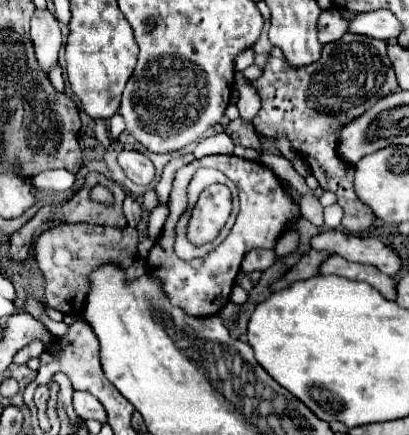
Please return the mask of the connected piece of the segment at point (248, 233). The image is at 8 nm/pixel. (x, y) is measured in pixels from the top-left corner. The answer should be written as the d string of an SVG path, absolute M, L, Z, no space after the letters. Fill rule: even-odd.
M207 155L203 159L197 159L197 161L181 167L175 175L171 199L169 199L167 207L169 207L169 217L163 225L159 239L155 241L155 245L151 247L151 251L147 255L147 273L151 277L157 277L157 281L163 287L163 293L167 295L167 299L171 299L171 303L175 307L181 307L187 315L193 315L193 317L217 315L229 303L231 287L241 269L243 255L251 249L273 249L277 243L277 237L281 235L285 225L289 225L299 215L297 205L285 193L277 175L269 167L265 167L259 161L239 159L235 155ZM197 167L215 167L221 173L225 173L239 189L241 209L239 209L239 215L237 215L237 221L235 221L231 233L213 253L207 253L201 259L183 261L173 253L175 225L179 221L179 215L187 207L187 183L191 181Z

